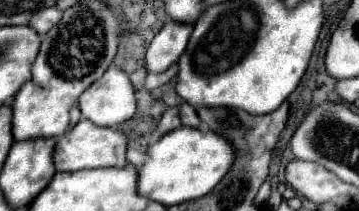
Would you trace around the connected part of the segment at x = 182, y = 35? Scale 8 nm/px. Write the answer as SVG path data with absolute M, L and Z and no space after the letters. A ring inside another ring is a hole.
M168 21L148 47L148 53L146 53L148 73L162 73L172 63L176 63L186 49L186 41L190 39L192 29L194 29L192 23Z

